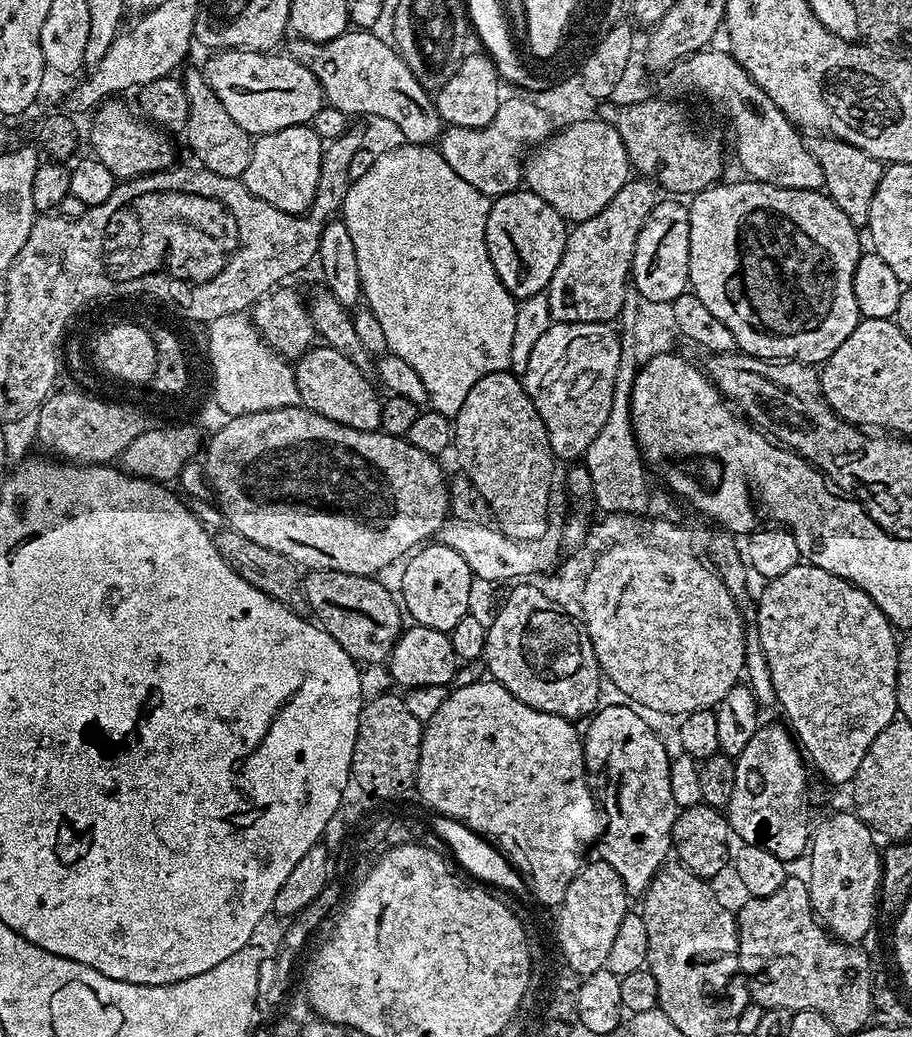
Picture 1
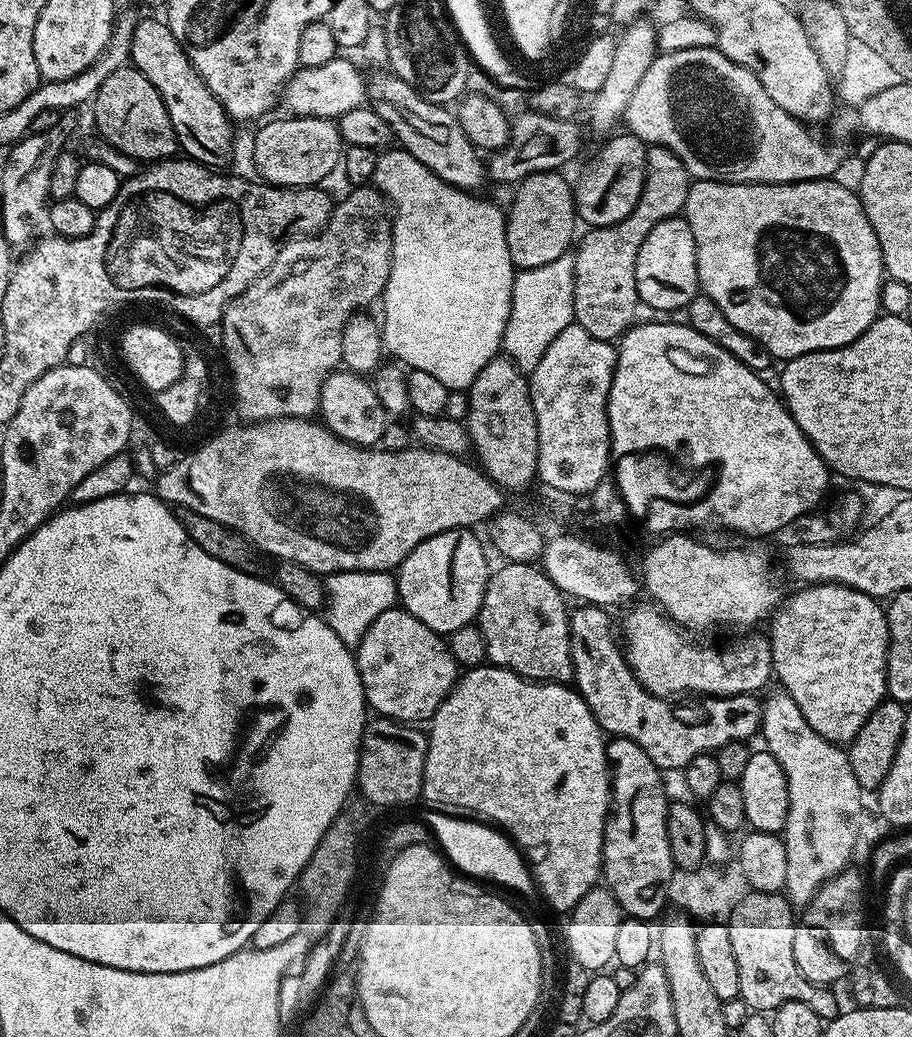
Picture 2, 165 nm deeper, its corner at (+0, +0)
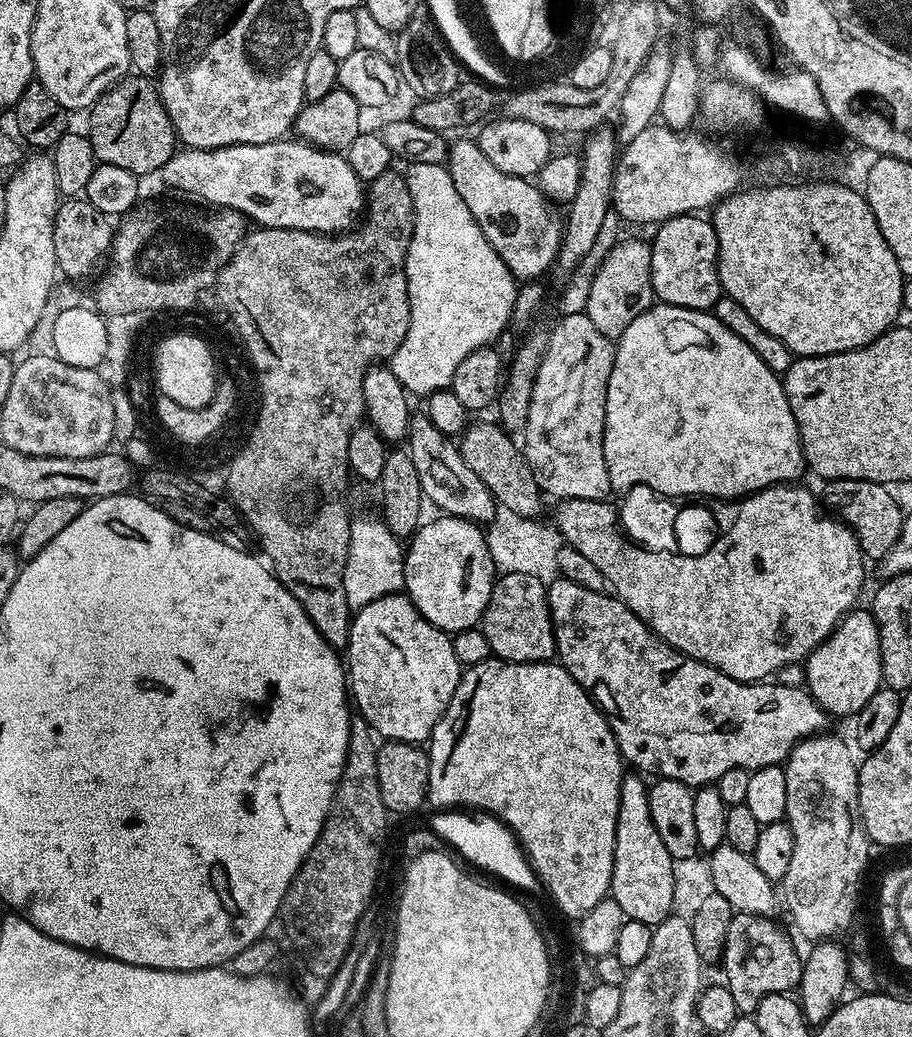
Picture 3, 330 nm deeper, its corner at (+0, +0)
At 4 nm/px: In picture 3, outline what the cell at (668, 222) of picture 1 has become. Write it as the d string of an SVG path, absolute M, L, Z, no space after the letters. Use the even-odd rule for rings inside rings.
M700 214L675 216L655 229L652 245L652 291L662 304L693 308L699 312L715 309L722 295L718 274L718 238L711 219Z

